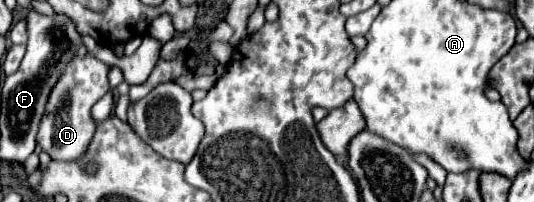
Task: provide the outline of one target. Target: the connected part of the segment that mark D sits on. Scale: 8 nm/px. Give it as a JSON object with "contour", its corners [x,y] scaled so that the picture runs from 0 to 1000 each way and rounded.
{"contour":[[[159,262],[155,282],[140,272],[137,302],[129,302],[129,332],[122,332],[122,351],[114,361],[114,391],[92,460],[92,510],[84,520],[84,569],[69,658],[69,708],[96,787],[137,807],[159,777],[159,748],[167,738],[167,708],[174,688],[174,649],[182,639],[170,540],[182,490],[189,490],[204,450],[204,342],[208,332],[200,312],[185,302],[170,262]]]}

